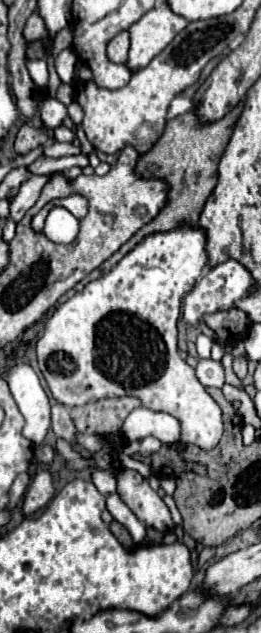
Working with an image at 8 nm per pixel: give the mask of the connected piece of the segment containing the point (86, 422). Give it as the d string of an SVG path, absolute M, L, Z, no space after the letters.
M134 396L104 398L84 406L74 406L70 416L80 434L118 434L126 416L140 408L142 402Z

